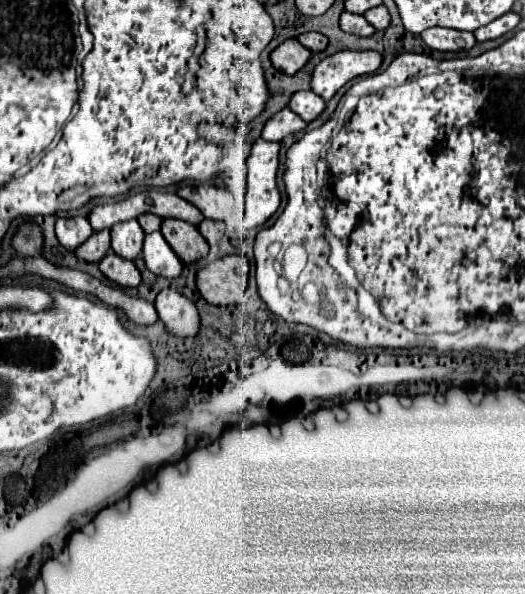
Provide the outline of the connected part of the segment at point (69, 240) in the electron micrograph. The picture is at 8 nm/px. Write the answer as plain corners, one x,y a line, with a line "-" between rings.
70,216
70,218
58,218
56,220
56,236
58,236
58,242
64,248
74,250
92,232
94,230
92,230
92,226
90,226
86,216

